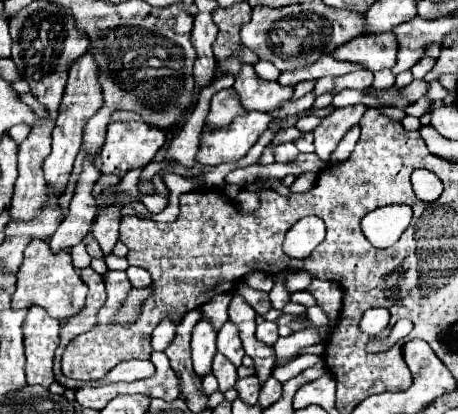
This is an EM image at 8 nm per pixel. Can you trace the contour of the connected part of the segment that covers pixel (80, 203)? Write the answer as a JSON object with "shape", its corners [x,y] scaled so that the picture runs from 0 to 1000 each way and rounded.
{"shape":[[[183,389],[183,413],[175,423],[166,466],[153,486],[153,510],[131,539],[118,572],[109,577],[109,601],[118,611],[157,601],[192,568],[201,534],[210,524],[210,486],[201,476],[201,452],[214,437],[214,428],[218,408],[210,403],[210,389]]]}

